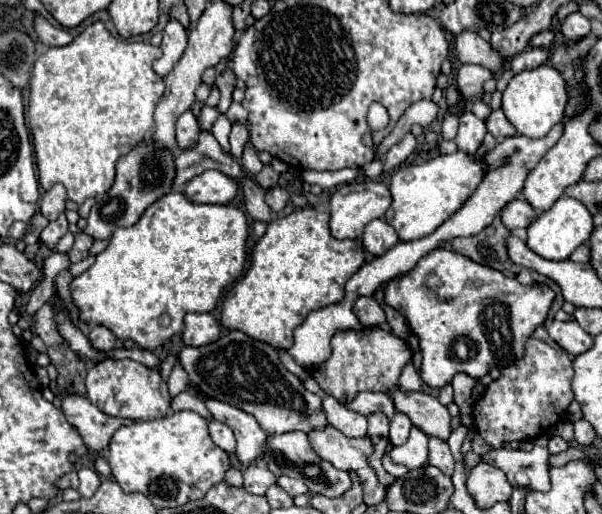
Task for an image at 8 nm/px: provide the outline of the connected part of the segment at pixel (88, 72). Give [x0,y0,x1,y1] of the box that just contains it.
[28,21,164,205]

